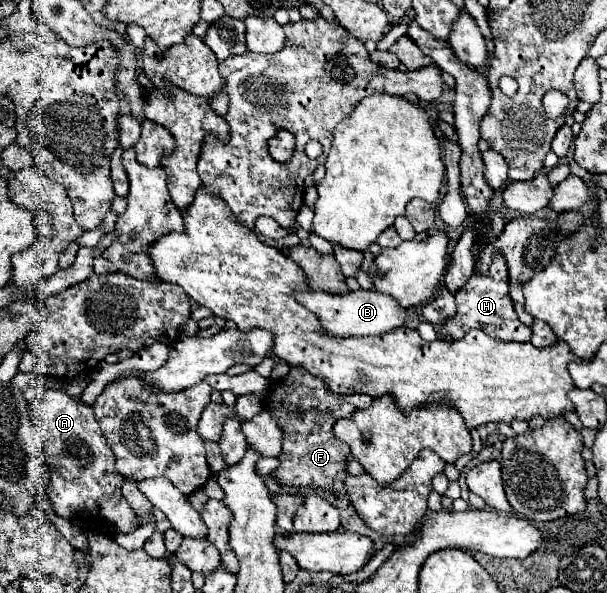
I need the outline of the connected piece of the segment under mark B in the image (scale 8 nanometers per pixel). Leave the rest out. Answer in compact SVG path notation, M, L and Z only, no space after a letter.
M304 290L292 292L292 296L310 312L314 312L320 320L324 334L334 338L348 338L348 336L376 336L400 328L406 320L406 310L398 306L398 302L386 294L374 290L356 290L346 294L326 294L320 290Z

